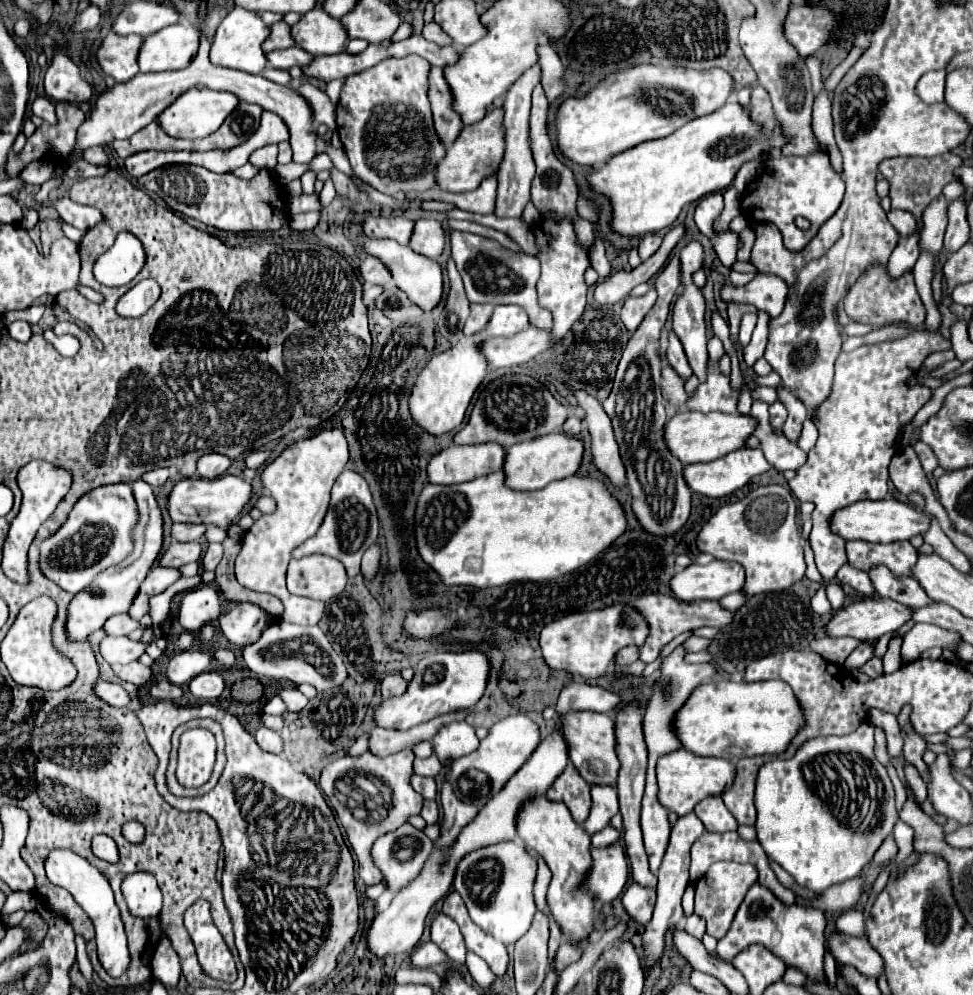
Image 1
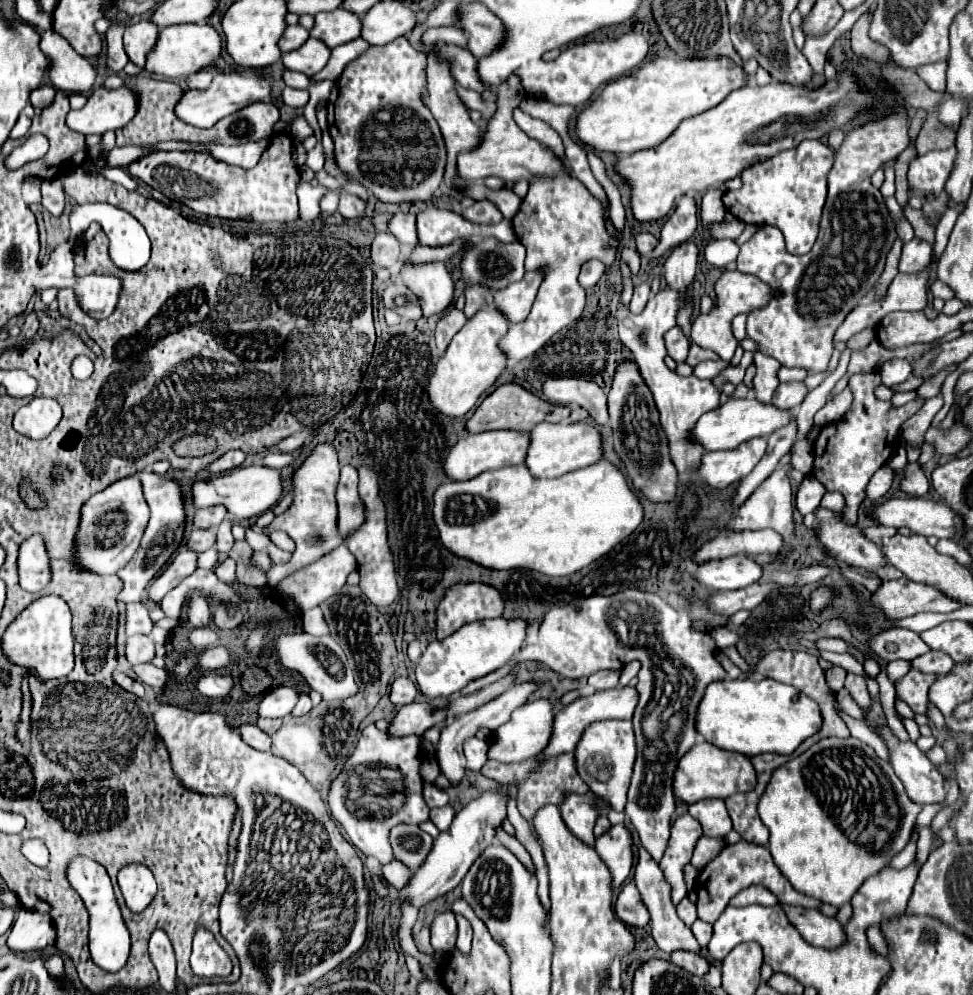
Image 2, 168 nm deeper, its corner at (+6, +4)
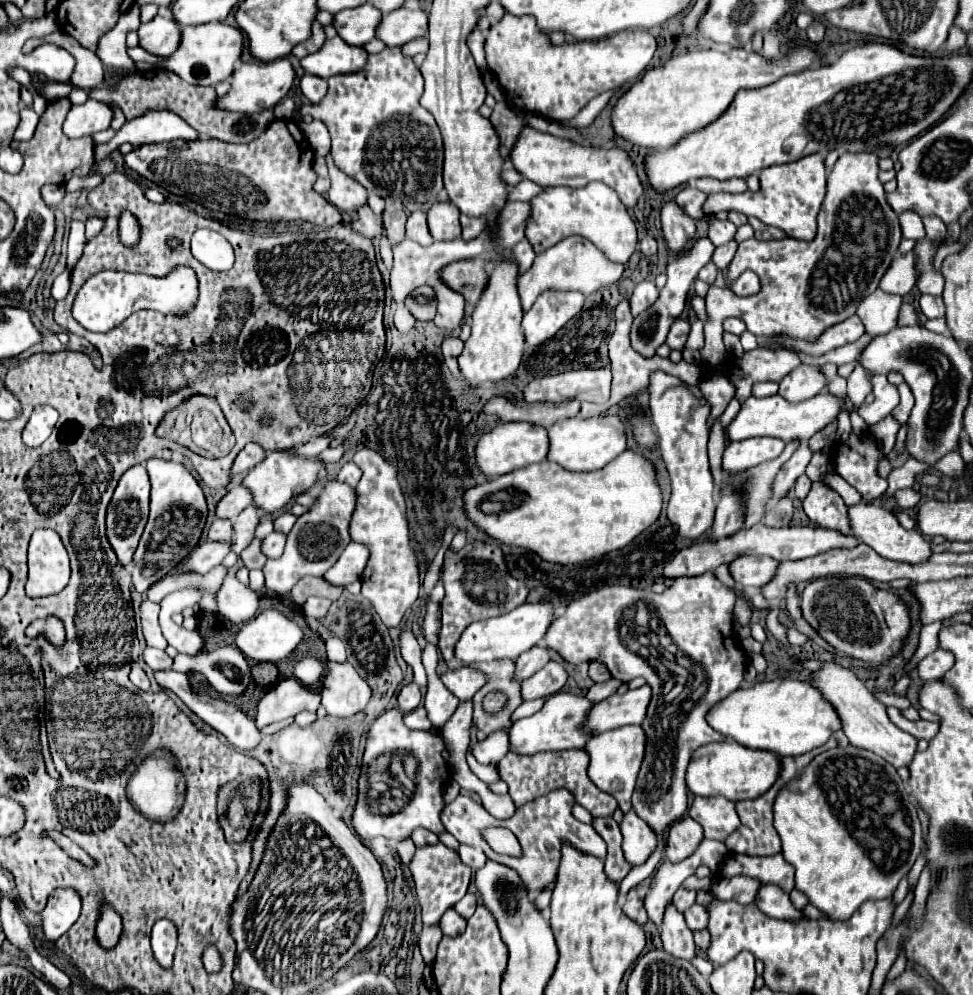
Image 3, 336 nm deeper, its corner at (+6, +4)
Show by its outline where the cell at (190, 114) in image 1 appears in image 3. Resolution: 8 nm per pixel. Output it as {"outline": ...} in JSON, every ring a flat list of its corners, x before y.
{"outline":[[277,59,269,63,237,63,231,75,231,87,223,97,217,97,217,107,225,111,239,111,239,113,255,113,263,109,275,107,291,89,295,71,287,59]]}

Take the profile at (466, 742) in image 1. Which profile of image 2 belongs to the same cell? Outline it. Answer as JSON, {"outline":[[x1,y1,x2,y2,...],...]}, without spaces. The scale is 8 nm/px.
{"outline":[[473,737,465,741,465,757,467,757,467,767,471,771,479,771,485,765,485,761,489,759,487,757,489,747,491,747,491,739]]}

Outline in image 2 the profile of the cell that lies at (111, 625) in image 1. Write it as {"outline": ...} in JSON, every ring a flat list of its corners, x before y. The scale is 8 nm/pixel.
{"outline":[[129,603,127,605,127,635,149,635,153,629,153,621,149,611,143,603]]}

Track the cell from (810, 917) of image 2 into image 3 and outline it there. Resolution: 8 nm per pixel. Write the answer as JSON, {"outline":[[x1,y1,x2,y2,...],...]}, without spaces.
{"outline":[[763,885,759,889,755,905,773,919,785,919,785,921,799,921,803,919,803,911,795,909,789,895,781,891,777,885]]}

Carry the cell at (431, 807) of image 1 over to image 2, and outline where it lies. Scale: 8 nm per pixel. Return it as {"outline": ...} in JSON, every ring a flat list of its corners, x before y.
{"outline":[[425,783,423,795,425,795,425,803,427,803,431,809,433,809,433,807,443,807,443,805,449,803,449,795,447,795,443,789,435,787,433,783]]}

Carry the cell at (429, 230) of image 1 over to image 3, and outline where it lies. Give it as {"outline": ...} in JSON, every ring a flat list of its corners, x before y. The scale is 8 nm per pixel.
{"outline":[[435,203,427,211,427,225,435,241,453,241,461,235,459,211,453,203]]}

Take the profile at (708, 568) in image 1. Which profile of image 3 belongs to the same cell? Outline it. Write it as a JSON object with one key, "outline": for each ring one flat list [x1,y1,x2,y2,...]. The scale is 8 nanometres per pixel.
{"outline":[[741,557,729,563,729,573,737,585,763,587,775,575,777,565,771,557]]}

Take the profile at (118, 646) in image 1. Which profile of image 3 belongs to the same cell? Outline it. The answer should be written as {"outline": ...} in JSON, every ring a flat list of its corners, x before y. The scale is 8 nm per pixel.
{"outline":[[147,647,147,649,143,651,143,661,145,661,153,671,157,671,157,669,169,669,169,667,171,667,171,657,169,657,165,651,153,649,153,647]]}

